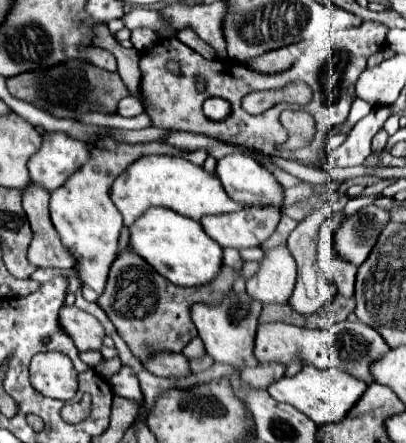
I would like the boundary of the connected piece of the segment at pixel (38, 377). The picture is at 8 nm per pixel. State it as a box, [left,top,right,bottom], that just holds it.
[30,353,78,401]

